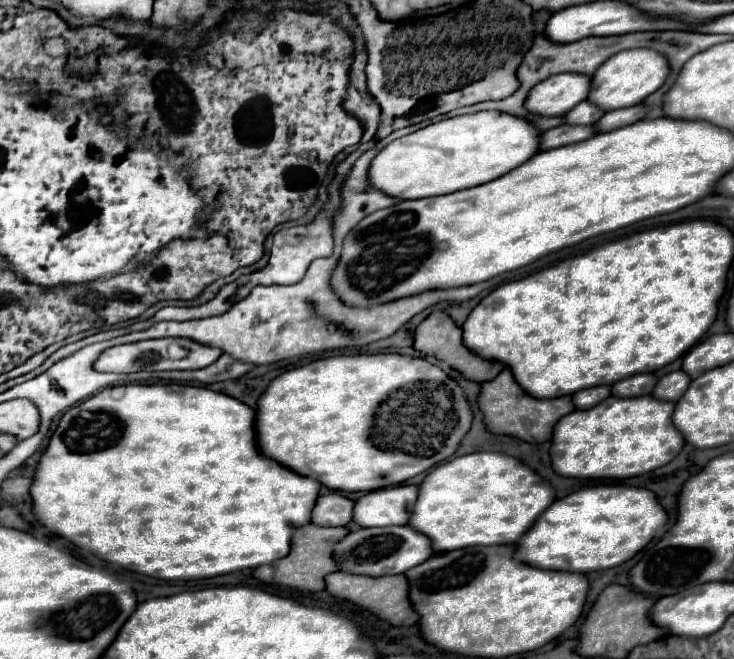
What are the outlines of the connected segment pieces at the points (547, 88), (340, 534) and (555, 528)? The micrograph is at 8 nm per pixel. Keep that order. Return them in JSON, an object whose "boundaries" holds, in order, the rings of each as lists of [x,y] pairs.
{"boundaries":[[[[561,73],[535,85],[527,97],[527,109],[539,115],[565,115],[577,103],[585,101],[591,89],[591,77],[583,73]]],[[[307,523],[295,531],[291,553],[285,559],[279,559],[265,567],[257,567],[253,575],[265,583],[279,583],[279,585],[295,587],[299,591],[323,591],[325,577],[337,571],[337,561],[333,559],[333,545],[341,541],[347,533],[349,533],[347,527],[321,527]]],[[[599,485],[557,499],[517,543],[519,561],[539,569],[591,573],[617,567],[635,557],[669,521],[659,497],[645,487]]]]}

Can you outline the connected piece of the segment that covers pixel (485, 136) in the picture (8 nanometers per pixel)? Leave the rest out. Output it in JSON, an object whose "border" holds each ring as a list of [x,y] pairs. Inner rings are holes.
{"border":[[[481,111],[443,119],[389,143],[369,169],[369,183],[401,199],[423,199],[477,187],[537,155],[537,137],[541,137],[541,131],[531,121],[509,113]]]}

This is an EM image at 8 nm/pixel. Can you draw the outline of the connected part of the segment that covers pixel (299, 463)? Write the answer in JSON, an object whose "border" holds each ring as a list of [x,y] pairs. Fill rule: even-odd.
{"border":[[[375,353],[375,355],[335,355],[335,357],[325,357],[325,359],[317,359],[311,361],[303,367],[285,371],[283,375],[279,375],[277,379],[271,381],[271,385],[267,387],[267,391],[259,397],[259,407],[257,407],[257,441],[261,447],[261,453],[265,453],[267,457],[273,457],[275,461],[279,461],[281,465],[293,469],[299,475],[305,477],[313,477],[317,479],[321,485],[329,487],[329,489],[339,489],[339,491],[375,491],[375,489],[383,489],[383,487],[391,487],[391,485],[399,485],[431,467],[435,467],[437,463],[449,459],[461,439],[465,437],[465,433],[471,429],[473,423],[473,411],[471,405],[465,397],[465,391],[435,363],[431,363],[429,359],[421,359],[421,357],[411,357],[411,355],[399,355],[399,353]]]}

